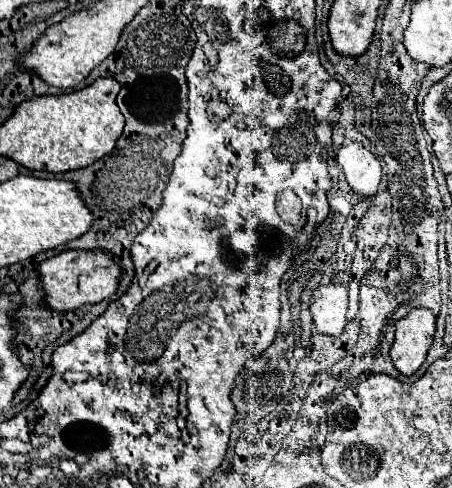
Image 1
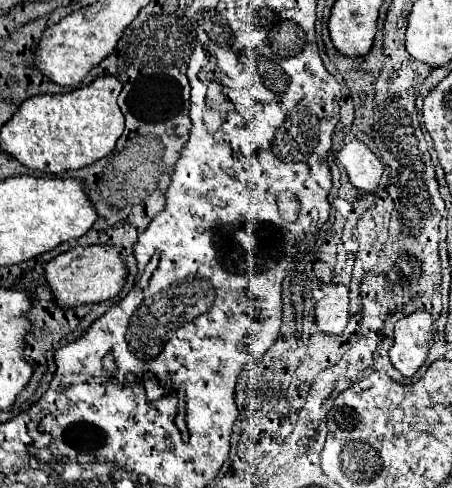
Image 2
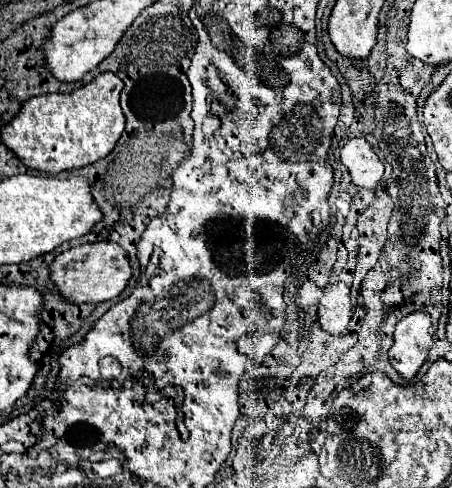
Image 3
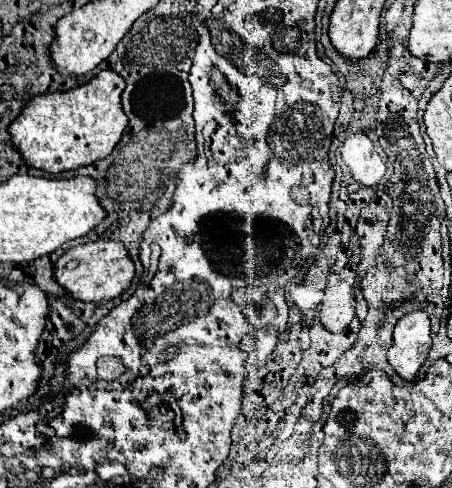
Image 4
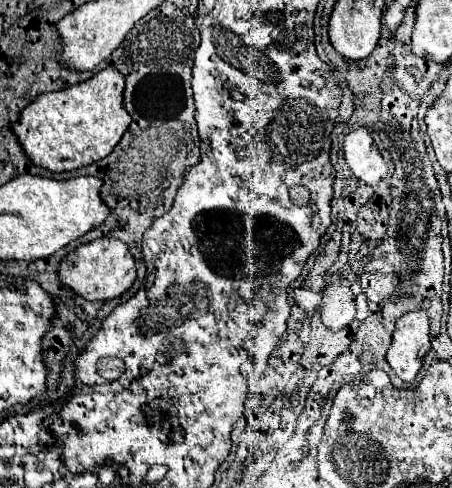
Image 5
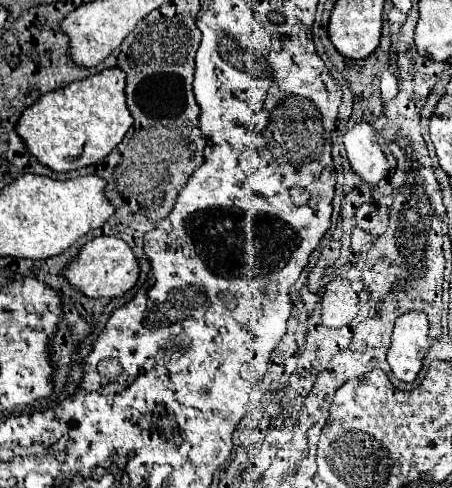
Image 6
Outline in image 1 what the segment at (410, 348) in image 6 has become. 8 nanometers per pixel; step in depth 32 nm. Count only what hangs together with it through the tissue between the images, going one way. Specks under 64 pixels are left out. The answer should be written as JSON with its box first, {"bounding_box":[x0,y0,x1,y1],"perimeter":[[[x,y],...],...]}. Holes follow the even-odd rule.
{"bounding_box":[390,308,436,376],"perimeter":[[[414,308],[396,322],[396,338],[390,348],[390,358],[404,376],[412,376],[422,366],[434,332],[436,316],[428,308]]]}

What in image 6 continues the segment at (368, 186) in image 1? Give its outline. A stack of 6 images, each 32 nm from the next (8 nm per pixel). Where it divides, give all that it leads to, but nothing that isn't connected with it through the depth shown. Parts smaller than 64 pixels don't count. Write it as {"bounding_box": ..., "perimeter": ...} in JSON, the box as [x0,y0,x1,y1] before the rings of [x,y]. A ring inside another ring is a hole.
{"bounding_box":[344,122,390,184],"perimeter":[[[360,122],[344,134],[344,148],[350,168],[368,184],[378,184],[390,172],[386,156],[374,134],[372,124],[368,122]]]}

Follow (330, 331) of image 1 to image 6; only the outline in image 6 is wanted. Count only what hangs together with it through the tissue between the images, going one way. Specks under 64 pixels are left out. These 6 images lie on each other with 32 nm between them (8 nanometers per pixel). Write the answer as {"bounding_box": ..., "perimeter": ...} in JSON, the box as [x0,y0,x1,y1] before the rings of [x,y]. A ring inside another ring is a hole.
{"bounding_box":[322,280,358,328],"perimeter":[[[332,280],[322,294],[322,322],[328,328],[342,328],[358,314],[358,294],[352,290],[350,280]]]}

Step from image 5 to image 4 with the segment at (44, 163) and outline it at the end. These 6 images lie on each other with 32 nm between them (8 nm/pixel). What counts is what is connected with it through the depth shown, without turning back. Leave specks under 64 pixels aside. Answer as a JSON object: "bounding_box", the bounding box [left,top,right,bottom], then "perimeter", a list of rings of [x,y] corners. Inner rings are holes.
{"bounding_box":[8,70,128,174],"perimeter":[[[102,70],[90,82],[68,92],[46,93],[32,98],[8,126],[12,146],[32,168],[50,174],[76,170],[106,158],[128,124],[128,116],[120,106],[122,90],[124,80],[114,70]]]}

